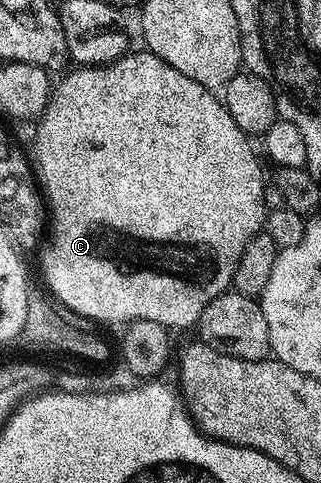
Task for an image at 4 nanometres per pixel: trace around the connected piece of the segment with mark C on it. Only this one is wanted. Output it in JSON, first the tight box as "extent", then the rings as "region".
{"extent":[34,52,268,332],"region":[[[127,52],[114,62],[109,62],[106,65],[83,65],[81,68],[71,69],[62,79],[67,78],[64,79],[59,86],[57,83],[57,85],[53,87],[46,111],[42,114],[41,118],[37,119],[38,139],[34,142],[34,154],[38,157],[39,179],[37,178],[37,181],[40,183],[40,190],[44,195],[45,205],[48,207],[48,238],[50,234],[51,242],[51,246],[42,254],[42,278],[46,281],[42,282],[44,283],[45,289],[49,291],[58,302],[59,300],[62,301],[72,313],[79,314],[82,318],[91,318],[94,322],[122,322],[121,324],[139,322],[140,320],[152,320],[156,324],[160,324],[161,326],[169,328],[171,331],[177,332],[177,330],[184,329],[185,326],[193,327],[195,323],[197,323],[198,317],[204,312],[204,308],[208,308],[208,304],[212,304],[212,300],[216,300],[216,296],[225,294],[231,289],[234,281],[234,273],[240,264],[240,258],[244,256],[244,250],[248,248],[250,241],[263,229],[268,213],[264,193],[268,182],[267,179],[262,179],[262,166],[258,163],[258,154],[254,151],[253,144],[250,143],[253,142],[251,135],[245,134],[245,132],[235,124],[232,116],[226,111],[226,103],[222,101],[221,97],[219,97],[215,91],[196,84],[196,80],[188,80],[188,76],[184,76],[184,72],[176,72],[176,68],[172,68],[172,64],[160,60],[160,56],[149,52],[141,53],[142,54],[134,54],[134,52]]]}

